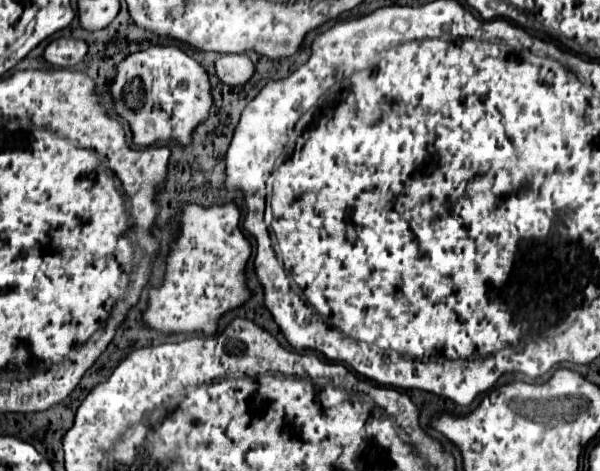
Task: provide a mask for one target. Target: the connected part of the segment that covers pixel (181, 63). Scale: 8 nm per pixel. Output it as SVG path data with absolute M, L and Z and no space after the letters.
M150 46L148 50L126 56L116 66L116 76L112 80L110 94L114 98L114 112L130 124L132 142L138 148L146 148L160 140L174 140L180 148L188 148L192 142L194 128L208 118L214 100L208 72L176 46Z

